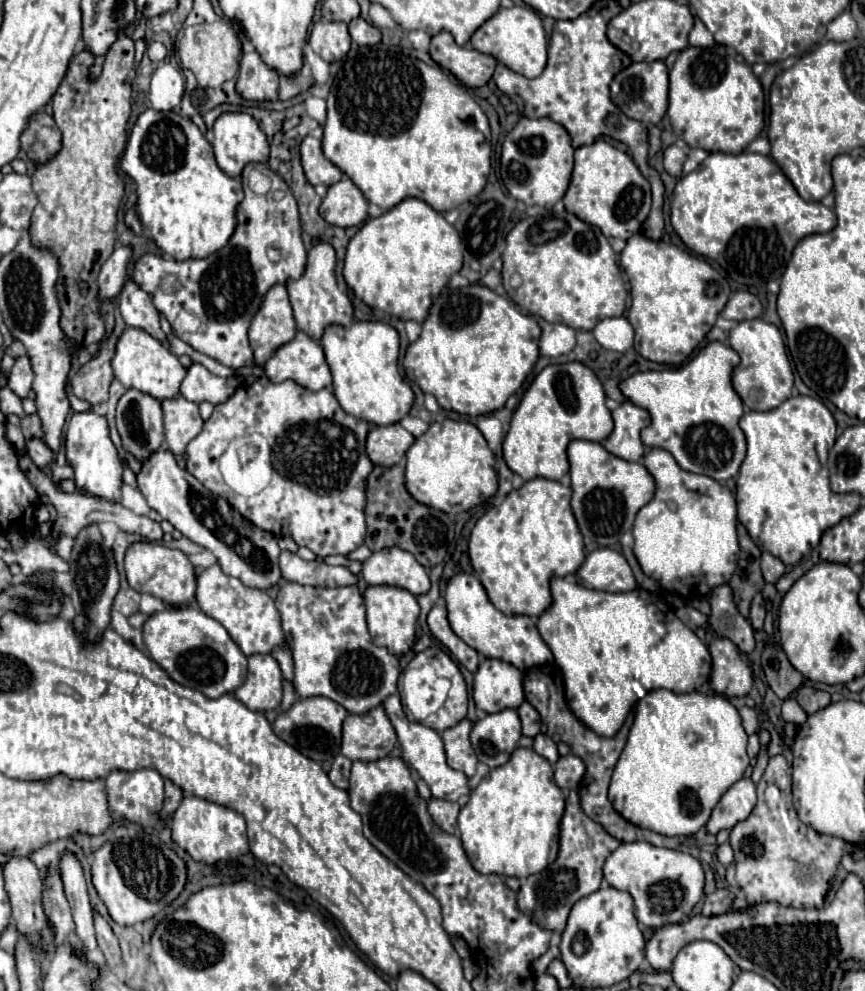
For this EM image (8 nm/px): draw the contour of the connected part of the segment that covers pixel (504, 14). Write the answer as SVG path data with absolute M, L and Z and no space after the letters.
M523 6L499 8L485 24L475 30L475 34L471 36L471 44L475 50L495 56L497 62L527 78L539 76L547 64L547 36L541 18L533 10Z

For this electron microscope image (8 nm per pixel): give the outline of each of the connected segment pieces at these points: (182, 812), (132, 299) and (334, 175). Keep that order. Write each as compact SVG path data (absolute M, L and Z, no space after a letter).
M185 796L181 800L179 808L173 814L171 836L173 836L173 842L177 842L193 860L205 862L205 864L231 860L249 850L243 816L239 816L235 810L227 806L221 806L203 798L195 798L195 796Z
M127 280L119 294L119 310L127 326L143 328L165 344L165 334L159 326L159 312L153 306L151 296L141 290L133 280Z
M307 136L301 142L301 164L303 164L307 180L313 186L319 186L319 184L331 186L331 184L339 182L343 176L343 172L323 156L321 140L317 140L313 136Z

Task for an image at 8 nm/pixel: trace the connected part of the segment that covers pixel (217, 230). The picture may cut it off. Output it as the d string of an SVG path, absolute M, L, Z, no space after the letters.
M149 108L133 124L125 154L121 158L121 170L137 186L135 210L139 220L149 230L159 250L167 256L173 256L175 260L203 258L227 244L231 232L235 230L235 208L243 200L241 180L225 174L217 166L213 152L209 154L203 150L203 144L203 134L193 122L189 122L189 118L183 118L175 112L159 112Z

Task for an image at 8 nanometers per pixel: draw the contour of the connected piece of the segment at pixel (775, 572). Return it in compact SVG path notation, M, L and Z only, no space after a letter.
M763 552L761 554L761 570L763 570L763 578L767 582L775 584L779 580L779 576L785 572L785 564L779 558L775 558L773 554Z

